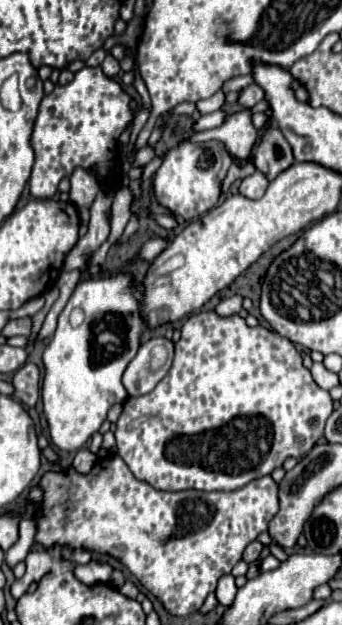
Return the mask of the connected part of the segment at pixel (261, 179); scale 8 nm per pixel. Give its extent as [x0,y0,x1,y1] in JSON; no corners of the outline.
[240,171,268,199]

